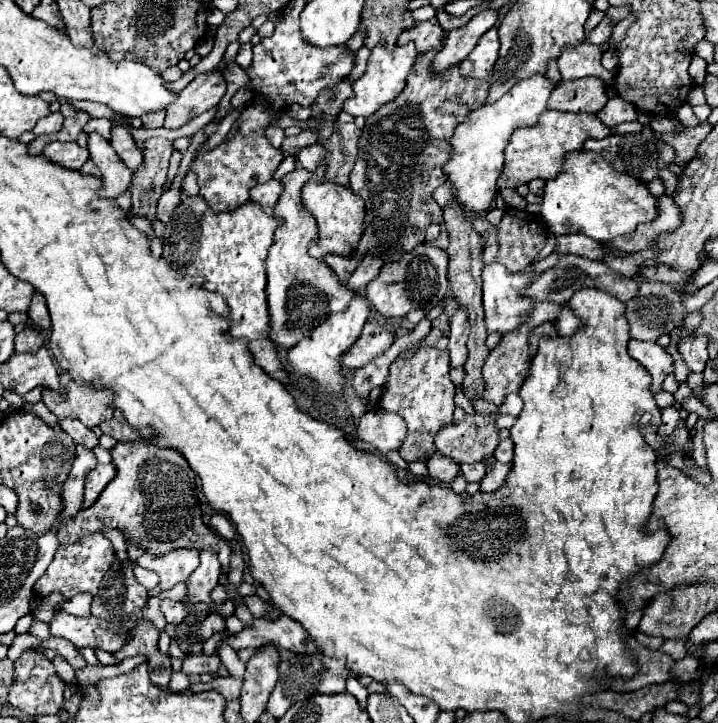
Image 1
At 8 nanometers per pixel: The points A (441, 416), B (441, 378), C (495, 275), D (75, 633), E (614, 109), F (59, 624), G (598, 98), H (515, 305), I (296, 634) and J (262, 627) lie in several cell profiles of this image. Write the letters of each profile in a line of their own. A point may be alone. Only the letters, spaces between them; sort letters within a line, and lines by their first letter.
A B
C H
D F
E
G
I J

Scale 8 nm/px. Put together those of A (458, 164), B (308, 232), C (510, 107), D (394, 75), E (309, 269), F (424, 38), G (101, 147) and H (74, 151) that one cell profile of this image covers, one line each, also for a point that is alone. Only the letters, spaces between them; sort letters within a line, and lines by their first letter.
A C
B E
D
F
G
H

